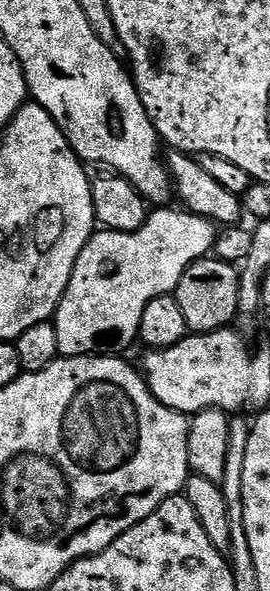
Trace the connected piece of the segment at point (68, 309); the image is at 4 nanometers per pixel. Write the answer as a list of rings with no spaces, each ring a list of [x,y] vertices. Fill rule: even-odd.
[[[172,208],[153,209],[151,213],[149,213],[147,220],[142,224],[142,228],[130,232],[129,234],[126,232],[118,232],[117,230],[101,229],[99,232],[93,233],[92,238],[86,244],[86,248],[82,248],[82,252],[74,264],[74,272],[70,276],[70,284],[66,288],[66,292],[60,301],[60,306],[54,315],[54,325],[58,332],[58,348],[63,357],[83,358],[85,356],[96,356],[101,352],[124,352],[120,350],[126,349],[132,341],[135,343],[137,339],[139,339],[140,325],[142,324],[142,312],[146,312],[146,304],[150,304],[150,300],[154,300],[155,298],[171,295],[173,291],[175,291],[176,285],[182,280],[186,268],[190,268],[190,264],[194,264],[199,258],[213,253],[218,230],[209,219],[199,218],[197,214],[181,212],[179,209],[176,209],[177,211],[168,209]]]

